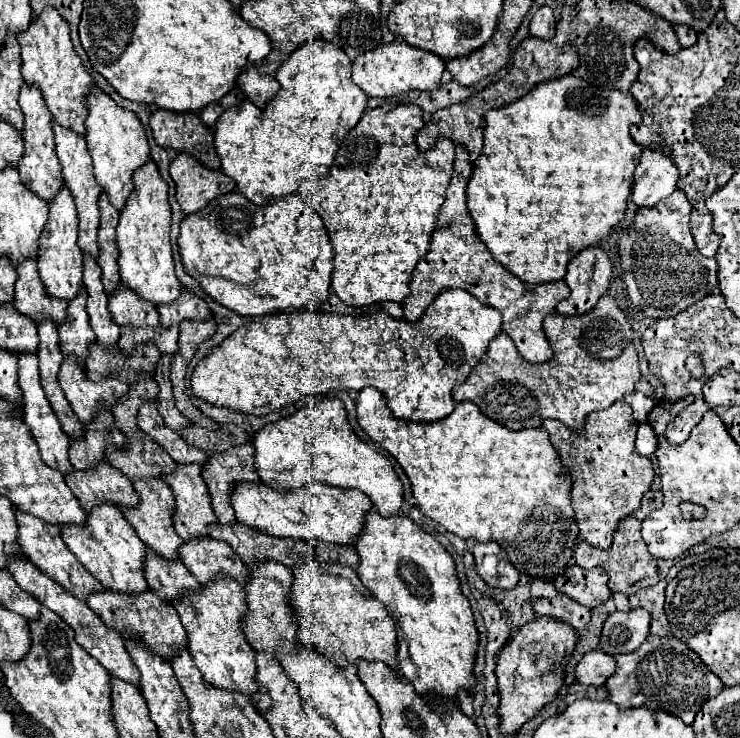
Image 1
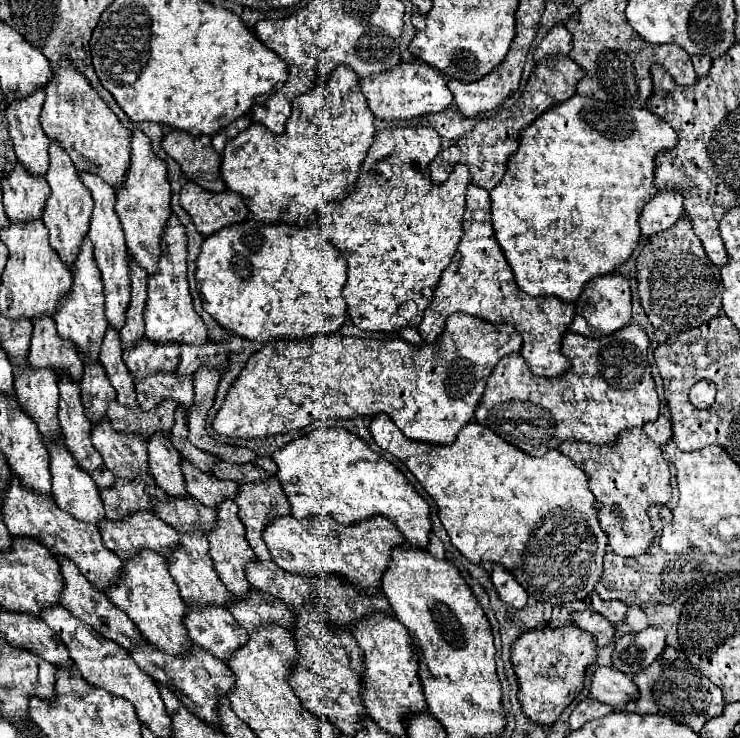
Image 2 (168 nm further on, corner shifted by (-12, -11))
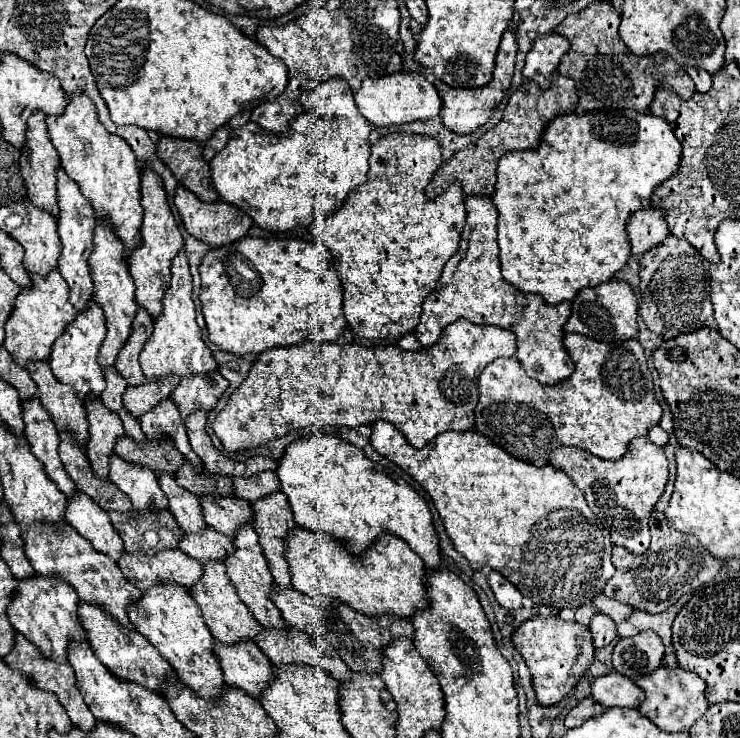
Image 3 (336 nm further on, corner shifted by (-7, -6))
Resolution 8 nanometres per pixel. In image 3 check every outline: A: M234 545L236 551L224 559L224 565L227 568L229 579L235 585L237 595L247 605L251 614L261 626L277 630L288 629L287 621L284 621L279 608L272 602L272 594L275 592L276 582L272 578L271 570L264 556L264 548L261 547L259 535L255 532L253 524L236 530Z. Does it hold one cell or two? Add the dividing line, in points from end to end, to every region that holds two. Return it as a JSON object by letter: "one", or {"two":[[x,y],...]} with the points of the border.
{"A":"one"}

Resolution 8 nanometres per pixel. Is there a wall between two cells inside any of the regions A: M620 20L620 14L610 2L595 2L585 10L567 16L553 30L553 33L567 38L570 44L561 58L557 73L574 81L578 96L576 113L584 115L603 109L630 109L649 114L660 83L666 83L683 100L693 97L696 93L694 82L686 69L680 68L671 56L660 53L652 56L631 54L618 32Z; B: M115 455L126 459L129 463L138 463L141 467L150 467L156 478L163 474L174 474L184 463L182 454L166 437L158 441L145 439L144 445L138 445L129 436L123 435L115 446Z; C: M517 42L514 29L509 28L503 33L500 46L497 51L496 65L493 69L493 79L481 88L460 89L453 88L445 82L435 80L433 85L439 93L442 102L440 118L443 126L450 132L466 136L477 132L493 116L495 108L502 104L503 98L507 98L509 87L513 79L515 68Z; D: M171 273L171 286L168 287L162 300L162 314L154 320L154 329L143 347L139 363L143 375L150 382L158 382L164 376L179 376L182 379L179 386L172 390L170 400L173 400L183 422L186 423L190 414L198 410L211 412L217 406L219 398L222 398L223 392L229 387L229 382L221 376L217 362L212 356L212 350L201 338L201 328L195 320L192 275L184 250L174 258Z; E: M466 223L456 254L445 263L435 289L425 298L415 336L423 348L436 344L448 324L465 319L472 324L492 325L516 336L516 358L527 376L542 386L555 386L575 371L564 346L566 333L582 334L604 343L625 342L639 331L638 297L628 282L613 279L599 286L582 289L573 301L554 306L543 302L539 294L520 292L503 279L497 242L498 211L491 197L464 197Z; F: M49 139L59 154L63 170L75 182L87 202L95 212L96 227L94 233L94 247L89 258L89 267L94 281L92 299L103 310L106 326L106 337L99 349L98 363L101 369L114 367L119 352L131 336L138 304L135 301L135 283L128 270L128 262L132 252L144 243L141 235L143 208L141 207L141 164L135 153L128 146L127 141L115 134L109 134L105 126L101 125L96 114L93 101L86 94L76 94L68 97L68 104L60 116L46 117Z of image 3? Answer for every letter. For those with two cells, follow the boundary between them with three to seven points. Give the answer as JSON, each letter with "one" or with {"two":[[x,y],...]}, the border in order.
{"A":"one","B":"one","C":"one","D":{"two":[[217,371],[199,374],[181,378]]},"E":{"two":[[570,301],[570,314],[562,326],[566,332]]},"F":{"two":[[97,224],[106,224],[114,231],[122,244],[121,254],[124,260]]}}

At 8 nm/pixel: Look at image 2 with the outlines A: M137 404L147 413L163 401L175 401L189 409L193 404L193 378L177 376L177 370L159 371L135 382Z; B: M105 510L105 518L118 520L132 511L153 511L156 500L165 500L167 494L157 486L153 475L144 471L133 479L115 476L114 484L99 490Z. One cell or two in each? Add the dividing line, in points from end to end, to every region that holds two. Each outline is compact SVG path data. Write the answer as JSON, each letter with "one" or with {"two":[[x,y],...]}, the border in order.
{"A":"one","B":"one"}

